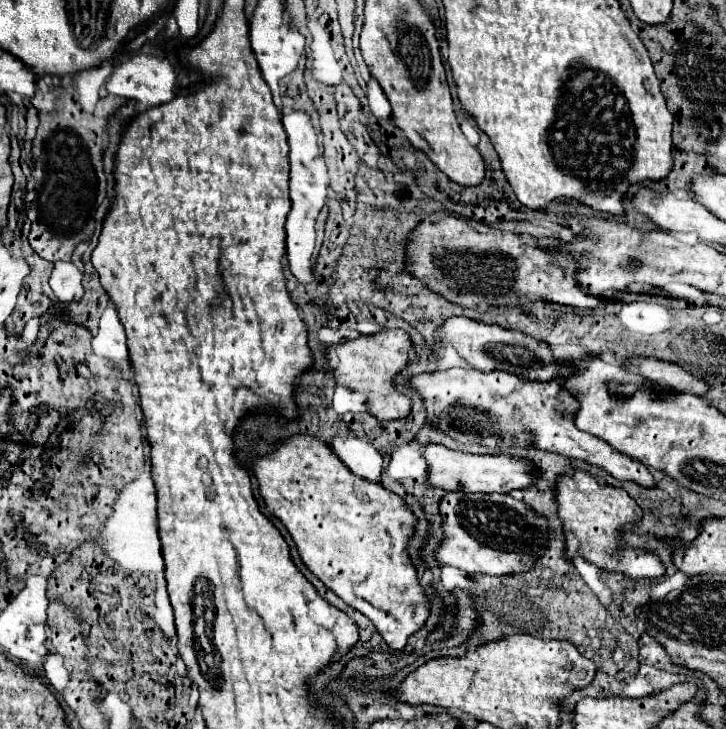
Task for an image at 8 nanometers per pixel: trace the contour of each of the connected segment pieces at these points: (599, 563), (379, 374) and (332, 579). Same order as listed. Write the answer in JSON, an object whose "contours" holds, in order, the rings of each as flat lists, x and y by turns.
{"contours":[[[577,470,573,476,559,478,557,486,557,506,559,518,563,520,565,540,567,540,567,558,573,562,575,558,585,558,601,570,611,574,623,574,625,578,659,578,665,574,665,566,659,562,655,554,645,552,643,548,625,548,621,544,621,530,633,528,641,514,637,502,621,488,605,486,601,488,593,476,583,470]],[[383,330,333,346,339,356,335,382,367,396,367,408,377,420,399,420,411,414,411,398,395,388,395,376,411,364,411,336,405,330]],[[293,436,279,444,267,458,255,460,255,476,269,512,285,524,305,566,329,590,365,614,377,626,389,648,405,650,409,636,413,636,429,618,431,606,407,552,409,540,415,534,417,518,403,498,381,484,355,476,325,442,319,442,313,436]]]}

